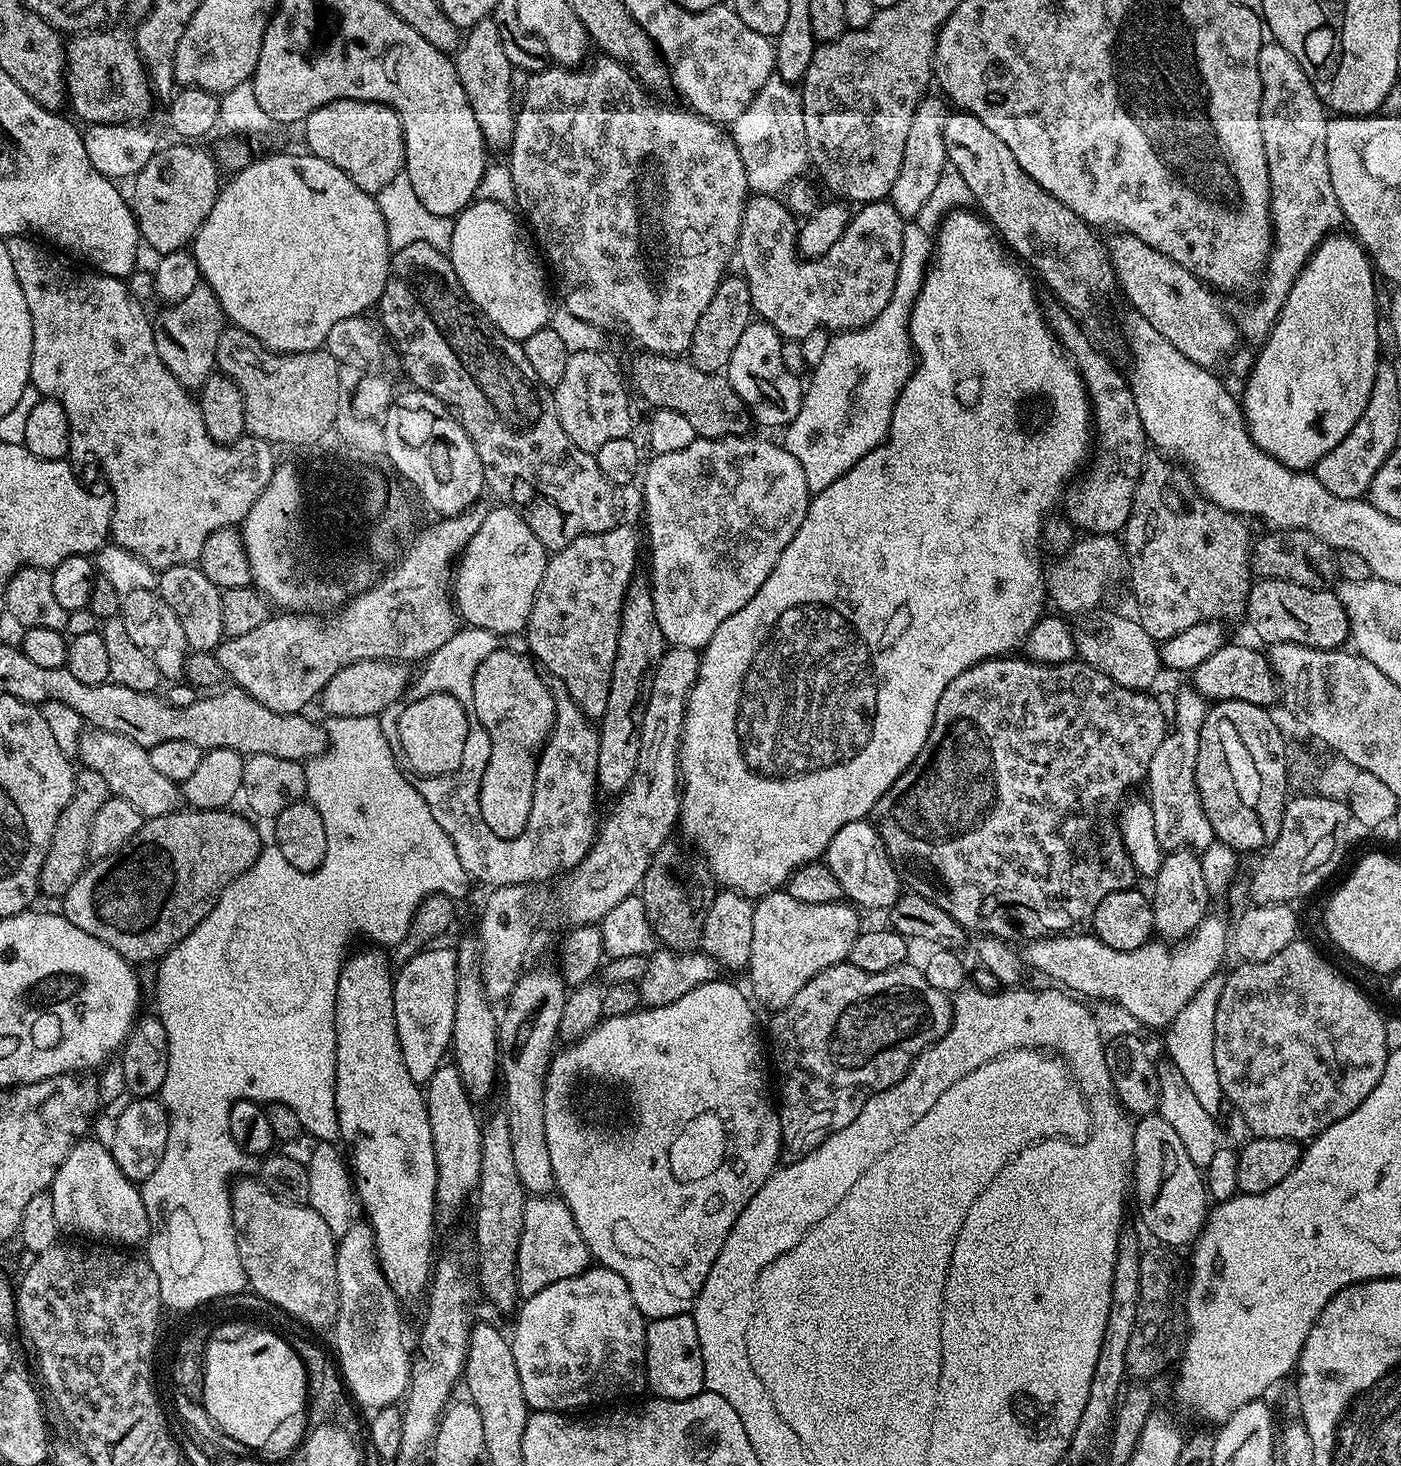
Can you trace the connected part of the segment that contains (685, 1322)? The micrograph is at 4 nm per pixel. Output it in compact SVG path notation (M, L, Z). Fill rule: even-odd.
M689 1313L648 1320L646 1342L647 1387L653 1397L661 1400L685 1400L705 1391L702 1350L698 1346L698 1326L694 1326L694 1318Z

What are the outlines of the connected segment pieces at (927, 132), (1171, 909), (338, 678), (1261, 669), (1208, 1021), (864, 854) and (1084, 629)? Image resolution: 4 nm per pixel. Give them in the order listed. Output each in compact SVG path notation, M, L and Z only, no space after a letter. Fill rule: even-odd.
M932 94L925 95L917 106L913 122L910 125L910 131L907 132L902 166L891 190L890 203L903 218L909 218L909 216L912 216L912 218L919 217L922 206L930 199L930 193L934 191L934 185L938 183L942 170L948 164L946 146L942 138L944 117L946 115L945 101L939 95L936 96L932 96Z
M1179 848L1177 852L1167 853L1163 857L1160 869L1156 872L1156 885L1150 891L1152 902L1152 927L1160 932L1165 941L1183 942L1190 933L1209 915L1210 897L1206 882L1202 879L1202 866L1199 855L1187 848Z
M363 660L354 662L350 666L342 666L342 670L338 670L338 674L334 674L334 678L330 678L330 682L326 682L323 692L318 697L318 704L328 711L329 717L380 716L395 709L405 699L405 697L403 698L404 691L410 688L408 671L410 671L409 665L395 660Z
M1226 642L1217 652L1210 654L1210 658L1202 662L1202 666L1190 673L1190 684L1208 702L1241 700L1261 706L1272 706L1272 703L1278 700L1274 673L1268 666L1265 653L1251 648L1248 644Z
M1203 991L1194 994L1186 1006L1182 1006L1177 1018L1168 1025L1166 1035L1167 1057L1183 1075L1190 1091L1207 1114L1219 1117L1220 1104L1225 1103L1222 1082L1218 1082L1218 1066L1214 1066L1214 1014L1218 1014L1215 998L1206 998Z
M867 819L855 820L842 826L842 830L838 830L834 838L830 838L826 863L834 878L838 878L845 897L861 909L888 910L902 895L902 877L896 865L888 857L880 833Z
M1116 616L1107 624L1104 620L1088 618L1085 624L1076 624L1072 629L1072 637L1076 643L1076 656L1094 670L1109 676L1118 686L1137 690L1151 689L1156 675L1162 672L1160 650L1157 641L1146 630L1142 630L1139 619L1127 620L1124 616Z

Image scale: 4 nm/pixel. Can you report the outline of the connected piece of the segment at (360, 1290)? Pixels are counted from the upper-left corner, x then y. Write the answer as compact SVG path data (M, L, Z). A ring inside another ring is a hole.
M354 1222L336 1245L338 1266L338 1314L336 1352L338 1371L351 1399L361 1409L375 1410L397 1403L408 1391L413 1357L404 1345L404 1324L400 1321L401 1301L386 1282L376 1257L376 1236L372 1225Z

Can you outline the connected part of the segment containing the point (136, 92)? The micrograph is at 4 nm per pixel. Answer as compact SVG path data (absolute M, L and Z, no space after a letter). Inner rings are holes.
M93 30L73 35L66 49L66 100L72 103L71 115L77 121L84 120L85 125L143 121L140 119L152 108L154 89L150 73L129 37L115 36L112 30Z

